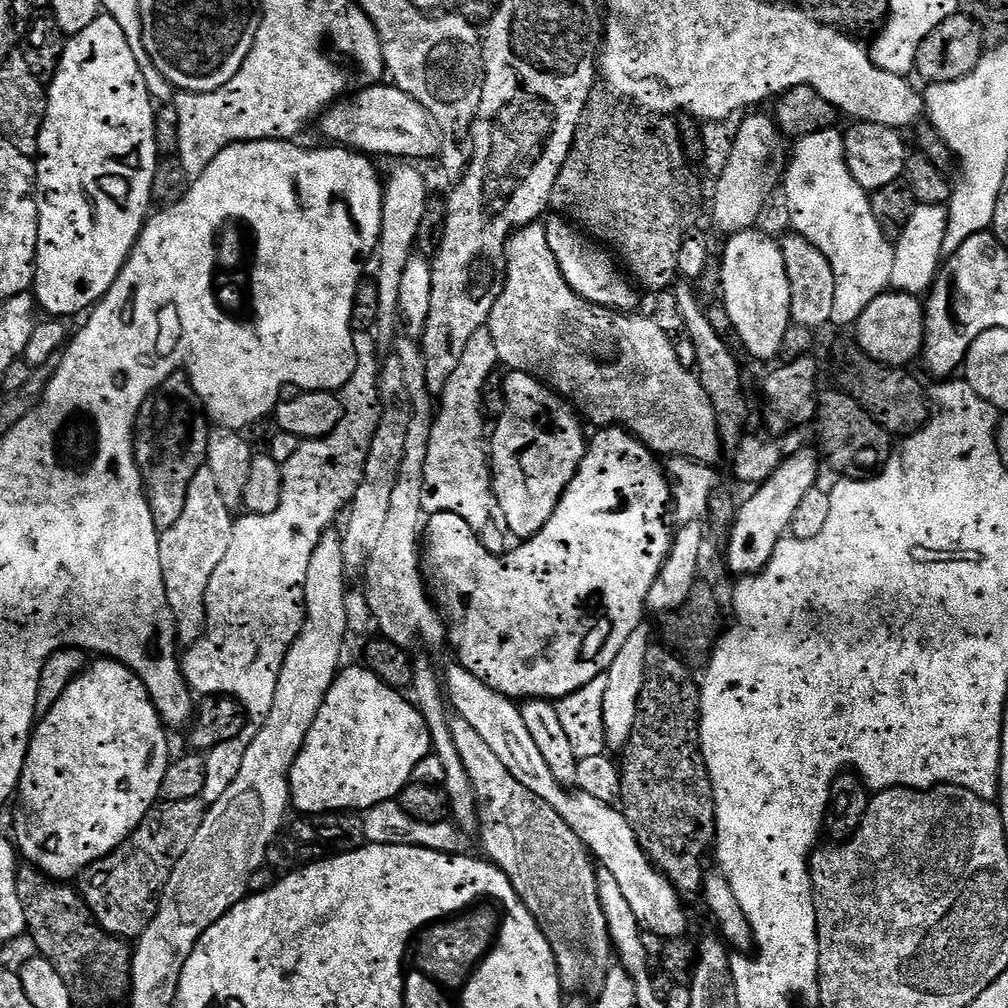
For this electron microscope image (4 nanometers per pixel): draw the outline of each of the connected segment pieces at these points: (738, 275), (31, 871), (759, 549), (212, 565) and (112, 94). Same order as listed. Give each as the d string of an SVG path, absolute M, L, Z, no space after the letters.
M759 227L734 232L727 237L724 257L720 260L722 303L730 314L732 332L756 360L776 360L782 350L782 338L792 324L790 278L786 274L781 241L771 240Z
M20 866L16 874L27 935L32 935L32 944L40 951L37 953L50 961L58 974L62 974L72 989L73 997L84 1004L93 1002L93 994L106 1004L123 996L125 999L132 987L133 949L119 936L111 936L104 931L92 919L92 911L75 887L54 882L31 866Z
M800 448L789 460L788 457L783 459L774 474L753 491L756 493L744 505L741 503L737 507L736 518L727 533L728 568L733 577L743 578L763 572L770 562L770 554L774 554L774 546L789 535L790 518L794 518L794 509L801 504L802 494L818 484L816 475L820 472L821 461L817 449L812 448Z
M202 467L194 474L190 490L186 490L186 506L178 522L170 530L160 532L158 558L162 562L162 582L166 586L166 602L172 611L174 635L181 645L190 646L204 631L204 595L210 574L218 570L226 550L230 547L233 509L222 502L214 474Z
M101 14L94 22L90 22L90 26L86 26L86 30L82 30L65 43L60 65L55 76L47 85L46 91L48 93L48 109L44 115L40 140L36 143L38 155L34 160L36 165L36 201L40 215L34 295L37 305L43 311L45 308L52 315L49 317L60 318L56 316L76 316L79 312L81 314L87 313L107 294L110 286L114 286L118 274L124 268L124 263L128 261L129 254L132 253L136 239L144 229L144 221L148 219L150 209L154 204L152 187L154 186L154 174L158 163L156 139L154 138L156 112L154 111L152 96L146 90L146 78L142 78L142 70L138 70L138 62L134 58L133 52L130 51L130 42L126 42L126 34L122 34L118 22L114 22L114 18L110 18L107 14Z

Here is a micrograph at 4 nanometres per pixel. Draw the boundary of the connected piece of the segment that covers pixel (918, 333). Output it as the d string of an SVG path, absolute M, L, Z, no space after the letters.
M889 290L881 294L878 298L874 298L874 302L870 302L870 306L866 306L866 310L862 310L862 314L856 319L854 325L856 331L856 340L859 351L865 352L870 358L874 358L880 364L889 364L891 368L904 368L912 359L921 355L924 347L924 304L917 297Z

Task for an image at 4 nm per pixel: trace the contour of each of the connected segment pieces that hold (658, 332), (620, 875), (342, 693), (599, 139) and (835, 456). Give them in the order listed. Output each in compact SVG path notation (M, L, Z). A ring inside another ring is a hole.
M537 222L526 225L525 228L520 229L508 241L504 289L498 298L498 302L494 302L494 310L490 310L486 332L487 335L492 337L494 350L498 350L498 361L505 369L514 372L525 372L533 376L534 379L539 380L540 383L548 385L553 392L563 396L565 400L575 405L585 417L588 415L596 423L596 426L619 426L627 428L632 435L638 437L653 452L657 454L665 452L665 457L668 458L685 456L687 460L696 460L699 464L715 465L720 452L722 453L720 424L716 420L716 411L712 409L712 403L706 394L706 390L702 390L700 377L696 375L691 367L683 365L679 361L678 354L675 352L675 343L671 339L668 341L667 334L654 321L647 320L644 316L636 315L622 312L615 308L603 308L597 304L591 304L589 300L582 299L566 282L566 278L558 266L558 258L554 258L554 250L550 250L550 242L546 242L544 224Z
M452 662L448 673L443 673L442 684L446 689L446 700L461 720L470 722L474 730L478 730L482 742L494 750L494 755L502 761L502 766L530 790L542 802L546 802L578 834L585 848L594 857L600 868L608 868L618 881L618 886L630 902L630 910L634 910L634 918L638 918L641 929L653 932L663 938L680 938L688 928L688 916L684 913L685 901L674 890L670 881L650 862L650 858L642 850L638 838L634 838L634 830L630 830L630 822L626 822L623 811L619 807L600 802L593 795L579 790L569 790L554 778L550 766L542 759L533 736L526 731L526 722L522 722L517 701L498 694L482 678L474 678L470 670L466 670L459 662Z
M367 666L347 668L345 667L336 673L336 680L330 686L330 690L322 702L322 710L318 710L318 718L314 718L314 726L310 726L310 734L306 734L306 742L302 742L302 750L298 754L298 758L294 758L294 766L288 775L288 794L291 807L295 811L297 808L297 813L306 816L321 816L324 812L356 812L357 810L373 808L387 800L396 800L401 790L406 785L413 783L414 766L418 766L418 762L422 762L422 758L426 758L432 752L432 735L428 729L428 724L415 703L409 697L408 700L404 697L407 695L386 686L386 682L377 678Z
M612 94L603 95L593 95L584 108L580 124L576 128L576 138L572 142L570 154L566 158L566 162L562 166L558 178L554 182L551 207L553 209L556 208L555 211L571 221L573 225L583 229L591 239L611 249L618 257L619 263L626 269L627 275L641 289L643 289L642 287L649 288L652 292L660 292L663 288L668 287L668 289L671 289L678 276L676 263L678 262L678 250L682 247L682 238L693 227L692 219L700 212L700 180L690 170L692 168L687 157L684 155L683 142L680 140L680 131L677 128L677 121L675 119L667 116L647 114L642 110L630 110L620 101L623 99L617 98Z
M842 390L835 391L821 391L818 396L820 409L816 412L816 436L820 439L819 451L826 464L828 459L829 466L840 472L836 474L841 477L862 480L875 476L892 457L894 437L853 396L847 396Z

